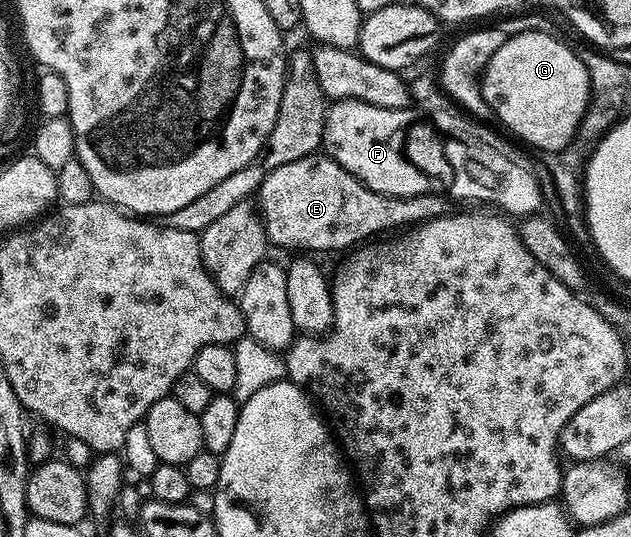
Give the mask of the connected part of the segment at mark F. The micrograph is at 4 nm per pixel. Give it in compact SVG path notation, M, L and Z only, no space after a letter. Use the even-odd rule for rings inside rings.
M350 98L334 101L325 111L324 153L376 193L391 192L405 198L414 188L436 191L436 158L441 157L447 165L453 166L450 199L457 200L467 191L489 194L489 204L501 205L500 209L509 216L528 216L542 209L541 186L527 167L517 166L516 160L508 158L497 146L462 136L442 137L429 124L417 127L417 116L418 111L413 108L379 108Z

